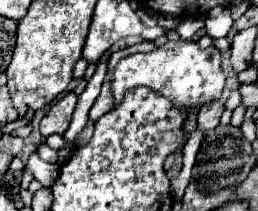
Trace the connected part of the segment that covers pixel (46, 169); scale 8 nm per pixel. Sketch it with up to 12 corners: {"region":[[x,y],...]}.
{"region":[[30,155],[26,167],[44,187],[50,187],[60,165]]}

